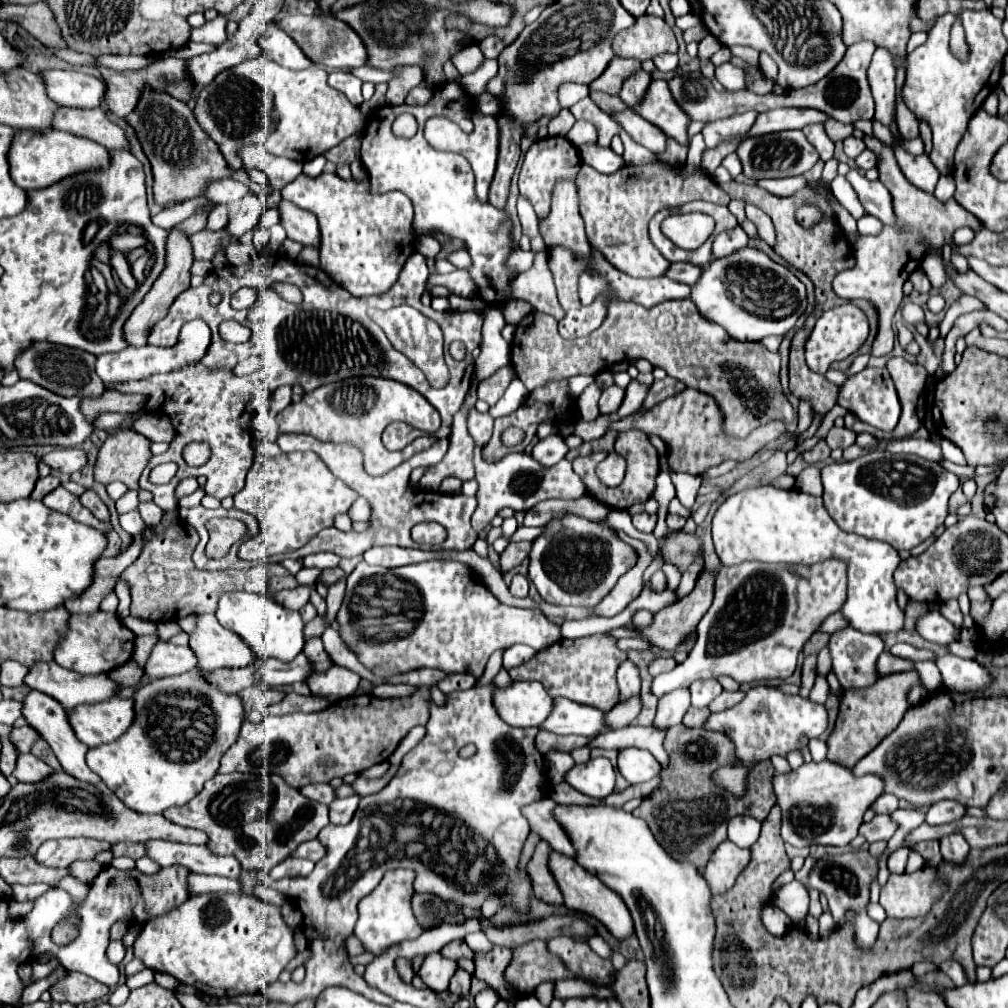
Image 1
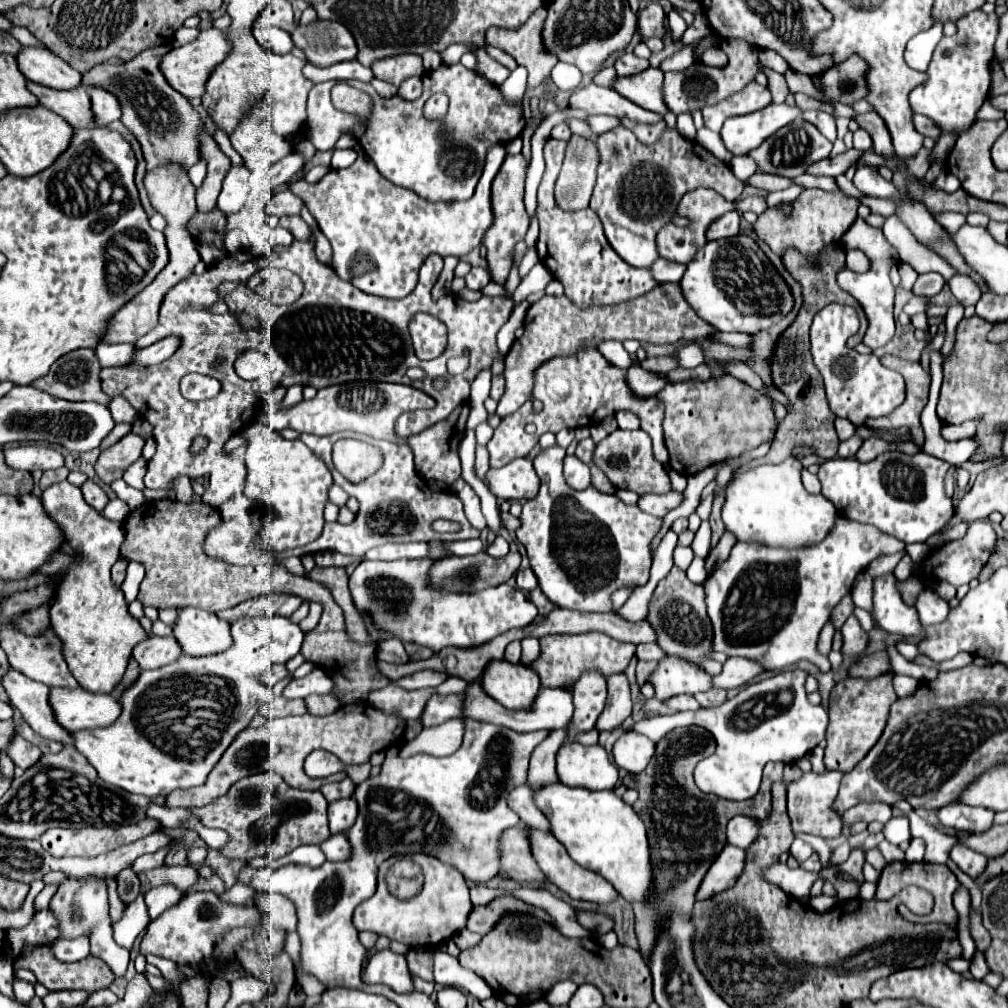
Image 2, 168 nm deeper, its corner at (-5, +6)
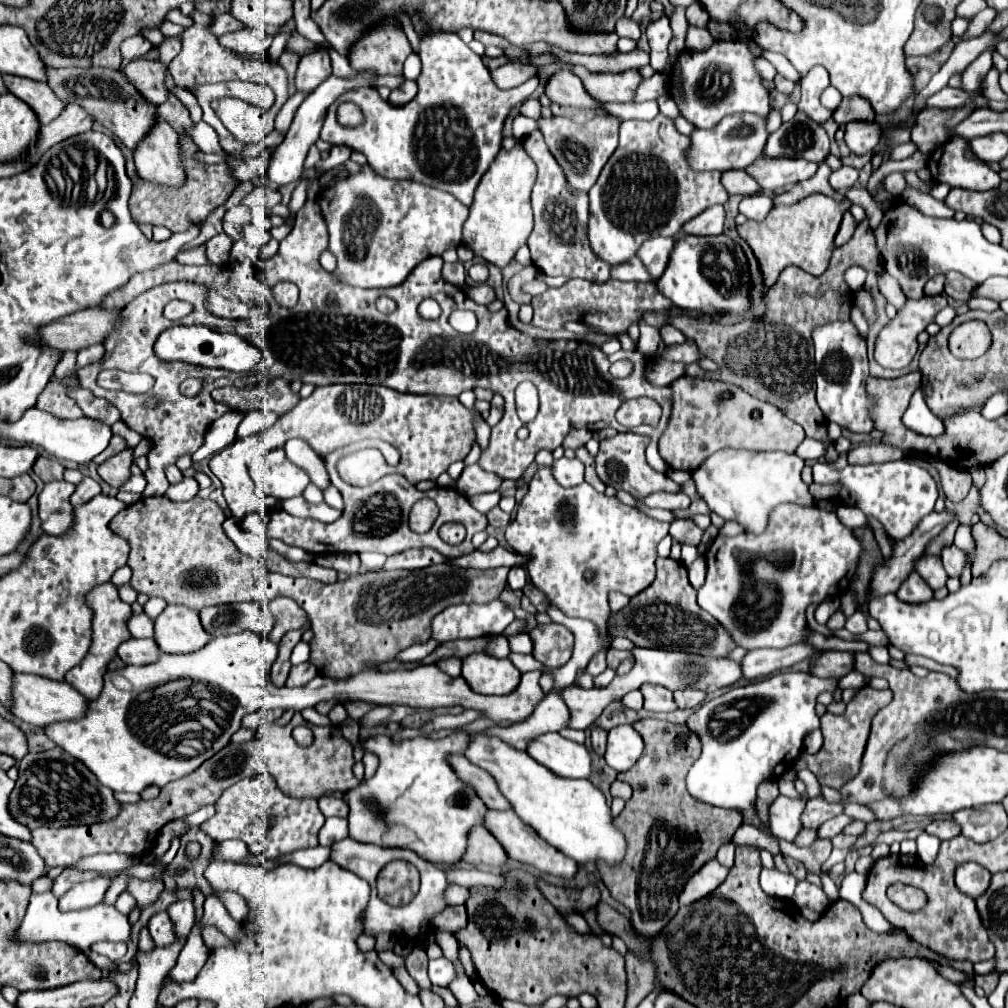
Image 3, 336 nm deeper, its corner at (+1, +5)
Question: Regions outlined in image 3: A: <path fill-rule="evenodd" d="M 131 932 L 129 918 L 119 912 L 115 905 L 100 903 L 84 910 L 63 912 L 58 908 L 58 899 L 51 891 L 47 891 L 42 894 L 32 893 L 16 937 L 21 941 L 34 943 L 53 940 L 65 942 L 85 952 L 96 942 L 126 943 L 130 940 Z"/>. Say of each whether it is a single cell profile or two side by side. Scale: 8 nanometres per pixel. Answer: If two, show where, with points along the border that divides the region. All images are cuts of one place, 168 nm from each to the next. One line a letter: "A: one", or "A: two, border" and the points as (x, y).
A: one

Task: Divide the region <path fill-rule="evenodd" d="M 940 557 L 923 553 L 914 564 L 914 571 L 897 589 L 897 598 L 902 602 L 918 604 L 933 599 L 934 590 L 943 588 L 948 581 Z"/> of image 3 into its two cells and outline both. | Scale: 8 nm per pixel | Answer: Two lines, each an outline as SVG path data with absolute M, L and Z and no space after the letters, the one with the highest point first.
M923 553L914 564L914 571L925 580L931 589L943 588L948 581L947 572L943 569L940 557Z
M912 571L907 576L896 593L899 600L910 604L927 602L927 600L933 599L933 594L934 590L926 584L916 571Z

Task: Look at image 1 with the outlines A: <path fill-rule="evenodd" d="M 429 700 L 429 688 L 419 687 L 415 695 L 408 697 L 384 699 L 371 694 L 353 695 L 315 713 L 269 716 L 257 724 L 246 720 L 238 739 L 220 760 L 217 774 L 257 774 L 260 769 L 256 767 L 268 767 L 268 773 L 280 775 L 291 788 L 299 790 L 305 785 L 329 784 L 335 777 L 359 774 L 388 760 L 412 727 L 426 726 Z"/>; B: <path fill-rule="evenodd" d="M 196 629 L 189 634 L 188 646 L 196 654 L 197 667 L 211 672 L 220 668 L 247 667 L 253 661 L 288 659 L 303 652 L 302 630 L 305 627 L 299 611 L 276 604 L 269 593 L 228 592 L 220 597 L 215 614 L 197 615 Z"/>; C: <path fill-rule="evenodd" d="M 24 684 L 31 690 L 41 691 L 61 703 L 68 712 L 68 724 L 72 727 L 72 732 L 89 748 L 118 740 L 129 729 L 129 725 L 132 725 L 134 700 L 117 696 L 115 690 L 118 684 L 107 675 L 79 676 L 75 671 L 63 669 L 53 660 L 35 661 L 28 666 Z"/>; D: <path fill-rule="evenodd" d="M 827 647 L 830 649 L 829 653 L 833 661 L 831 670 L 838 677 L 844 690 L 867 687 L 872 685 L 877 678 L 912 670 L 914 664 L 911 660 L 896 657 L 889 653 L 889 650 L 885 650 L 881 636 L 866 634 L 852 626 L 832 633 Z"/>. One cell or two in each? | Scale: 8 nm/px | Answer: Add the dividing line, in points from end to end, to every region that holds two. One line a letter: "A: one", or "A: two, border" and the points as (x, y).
A: one
B: two, border (215, 614), (215, 618), (223, 626), (231, 630), (251, 651), (254, 660)
C: two, border (115, 694), (98, 702), (77, 704), (68, 713)
D: two, border (885, 650), (877, 657), (875, 663), (875, 675), (877, 677)

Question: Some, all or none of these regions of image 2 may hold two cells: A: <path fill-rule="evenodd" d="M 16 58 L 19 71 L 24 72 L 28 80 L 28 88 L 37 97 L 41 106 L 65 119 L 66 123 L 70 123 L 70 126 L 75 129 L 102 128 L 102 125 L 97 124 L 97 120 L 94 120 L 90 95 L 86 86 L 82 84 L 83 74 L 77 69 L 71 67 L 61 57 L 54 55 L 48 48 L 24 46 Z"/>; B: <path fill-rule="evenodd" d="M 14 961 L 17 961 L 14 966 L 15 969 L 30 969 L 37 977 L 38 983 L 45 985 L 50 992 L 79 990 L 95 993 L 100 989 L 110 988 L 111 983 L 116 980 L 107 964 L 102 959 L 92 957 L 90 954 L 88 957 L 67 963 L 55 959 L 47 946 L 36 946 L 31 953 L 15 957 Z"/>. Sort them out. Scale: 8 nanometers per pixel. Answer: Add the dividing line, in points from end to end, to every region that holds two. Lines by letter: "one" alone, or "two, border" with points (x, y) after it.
A: two, border (28, 81), (37, 82), (58, 90), (76, 88), (82, 85)
B: one

